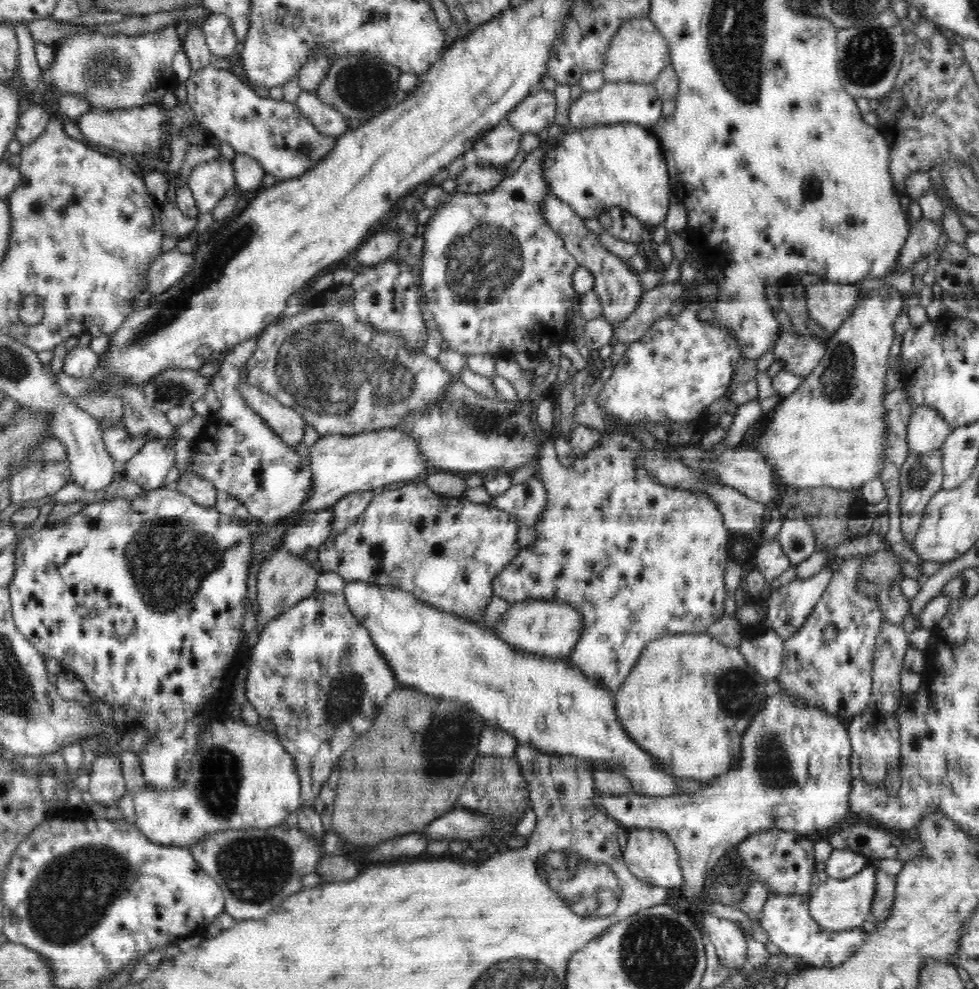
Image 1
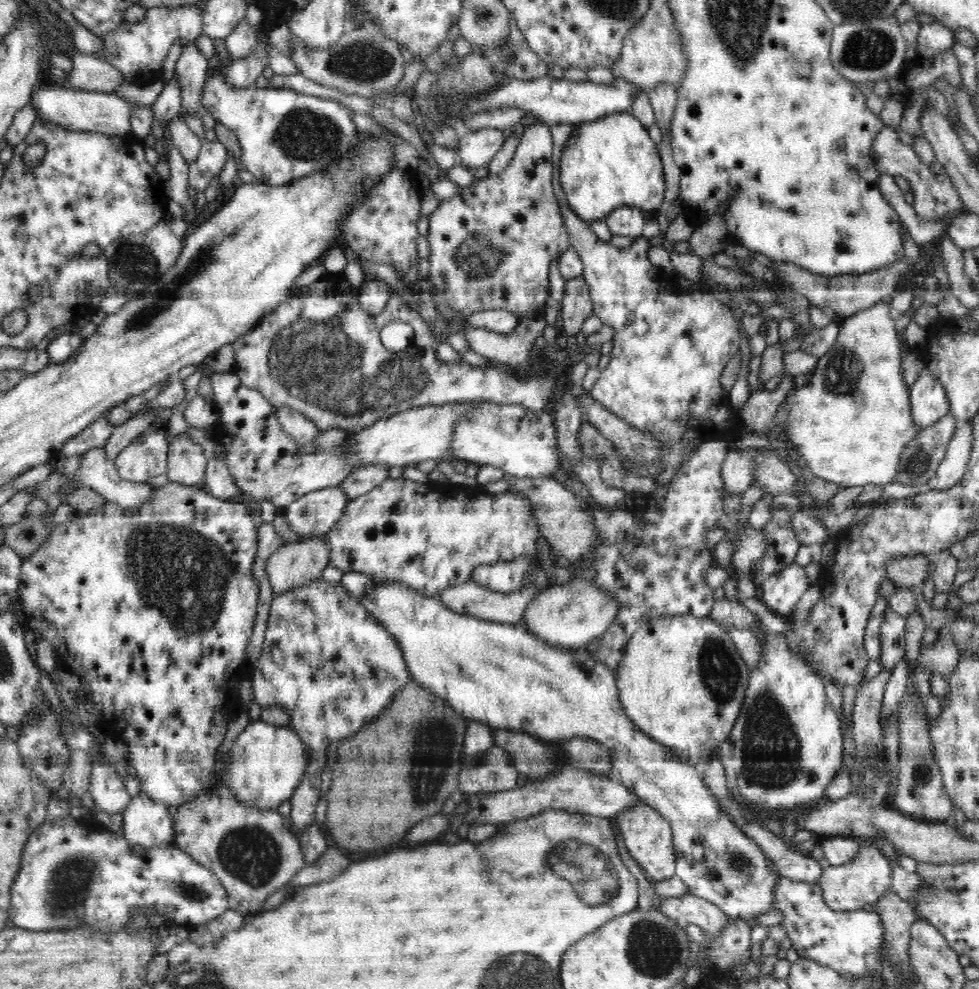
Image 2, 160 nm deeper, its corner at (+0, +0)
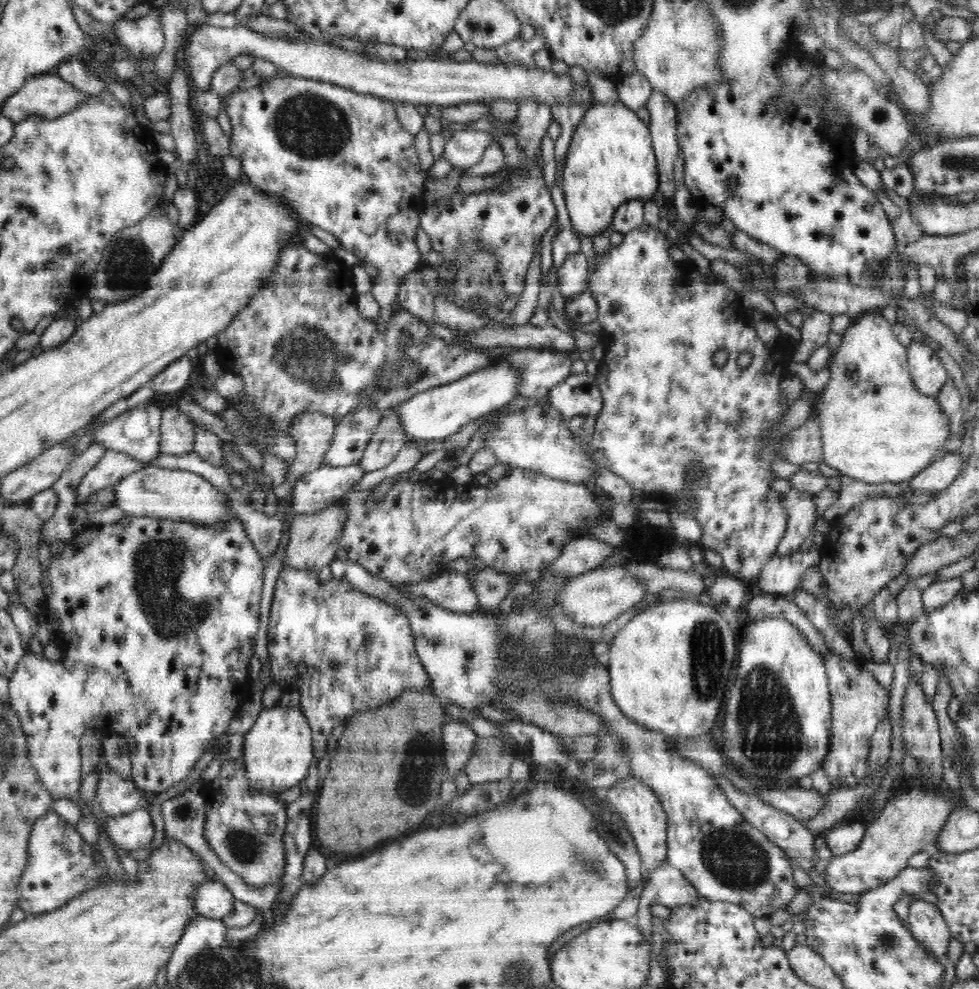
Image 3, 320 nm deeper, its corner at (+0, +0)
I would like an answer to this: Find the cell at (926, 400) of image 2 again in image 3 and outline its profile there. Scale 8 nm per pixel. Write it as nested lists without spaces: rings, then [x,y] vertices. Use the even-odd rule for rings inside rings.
[[[912,341],[907,347],[912,381],[923,395],[938,398],[948,382],[948,372],[938,354],[924,342]]]

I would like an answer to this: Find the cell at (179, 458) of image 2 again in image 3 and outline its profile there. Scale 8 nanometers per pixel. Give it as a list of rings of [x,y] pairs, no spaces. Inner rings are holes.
[[[166,406],[162,410],[160,435],[161,454],[180,456],[194,452],[194,438],[196,433],[193,423],[177,406]]]

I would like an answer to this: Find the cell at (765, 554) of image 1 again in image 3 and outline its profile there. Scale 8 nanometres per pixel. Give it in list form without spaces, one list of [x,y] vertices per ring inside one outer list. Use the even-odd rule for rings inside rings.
[[[791,488],[782,494],[782,505],[787,515],[787,529],[774,554],[778,557],[799,551],[818,522],[819,503],[811,492]]]

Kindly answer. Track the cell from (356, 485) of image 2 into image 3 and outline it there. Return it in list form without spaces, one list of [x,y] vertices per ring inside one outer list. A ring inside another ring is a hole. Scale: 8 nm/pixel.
[[[397,406],[388,408],[380,424],[376,425],[376,432],[368,444],[360,465],[366,472],[380,470],[388,466],[398,455],[400,450],[408,442],[404,433],[404,427],[400,427],[401,419],[397,416]]]

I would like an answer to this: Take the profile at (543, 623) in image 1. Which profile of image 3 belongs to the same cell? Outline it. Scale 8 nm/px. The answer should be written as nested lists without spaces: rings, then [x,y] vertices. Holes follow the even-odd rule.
[[[626,564],[596,568],[594,570],[570,577],[566,580],[560,596],[556,598],[556,605],[562,606],[564,612],[582,624],[582,626],[602,626],[626,612],[645,598],[646,584],[636,577],[630,576]]]

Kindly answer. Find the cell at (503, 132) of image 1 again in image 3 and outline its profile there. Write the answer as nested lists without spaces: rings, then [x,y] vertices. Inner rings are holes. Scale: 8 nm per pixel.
[[[471,128],[452,135],[453,137],[445,139],[442,156],[454,167],[463,169],[476,164],[482,158],[486,147],[495,140],[488,132]]]

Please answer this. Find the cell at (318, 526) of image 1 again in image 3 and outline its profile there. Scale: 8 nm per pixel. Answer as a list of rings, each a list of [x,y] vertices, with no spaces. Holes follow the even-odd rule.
[[[360,462],[344,466],[322,465],[320,468],[307,472],[296,481],[293,488],[291,506],[294,516],[314,514],[322,508],[338,503],[342,492],[348,490],[364,476]]]

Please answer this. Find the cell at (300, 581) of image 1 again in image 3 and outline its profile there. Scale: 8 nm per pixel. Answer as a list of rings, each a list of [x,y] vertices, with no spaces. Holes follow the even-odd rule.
[[[340,501],[330,505],[330,508],[322,508],[314,514],[302,514],[294,516],[289,529],[289,542],[286,549],[283,567],[292,569],[311,570],[319,572],[324,566],[328,566],[336,557],[339,540],[344,532],[344,522],[348,521],[349,513],[343,508]]]

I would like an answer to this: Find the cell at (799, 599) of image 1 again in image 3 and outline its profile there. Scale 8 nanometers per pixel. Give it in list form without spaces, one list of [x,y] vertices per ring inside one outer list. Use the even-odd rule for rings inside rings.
[[[814,546],[799,550],[790,556],[774,556],[759,574],[758,586],[766,594],[793,596],[800,589],[804,573],[819,564],[821,556]]]

